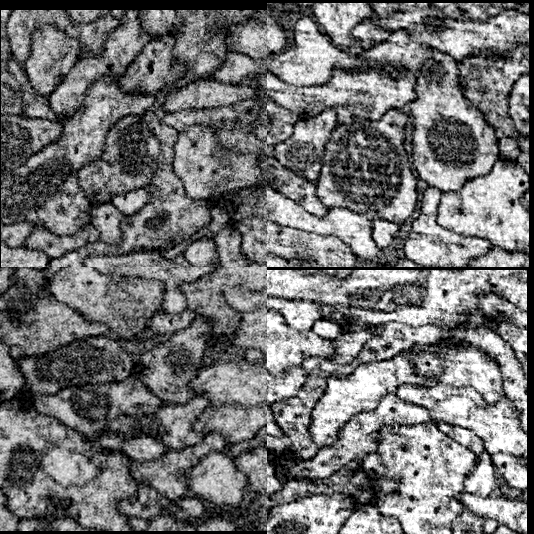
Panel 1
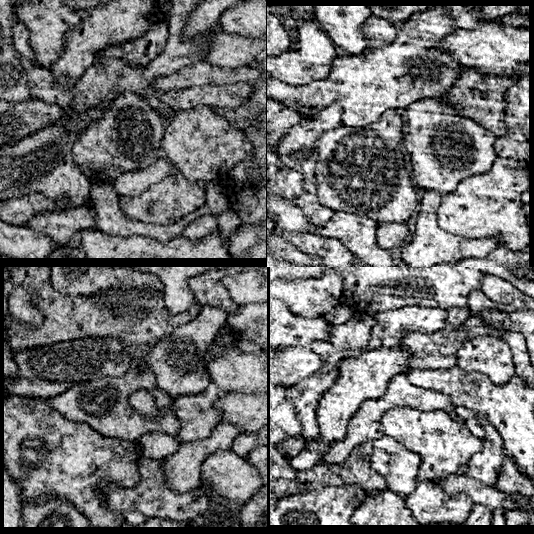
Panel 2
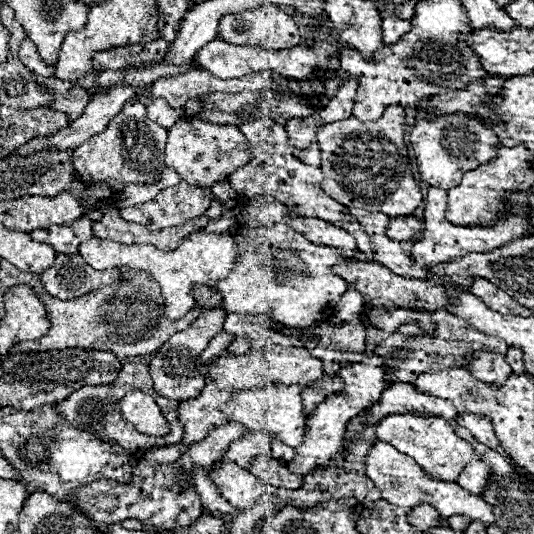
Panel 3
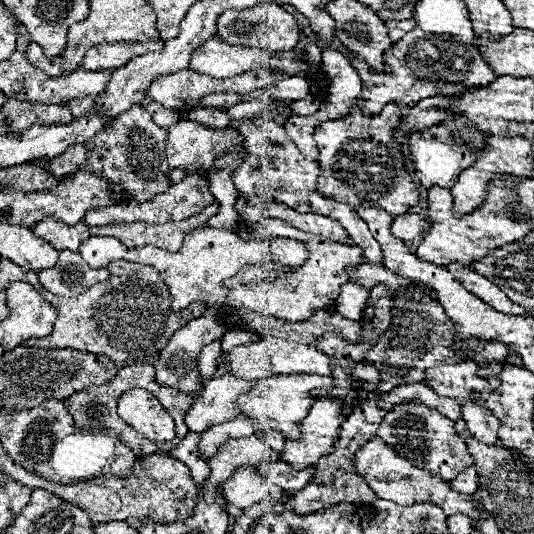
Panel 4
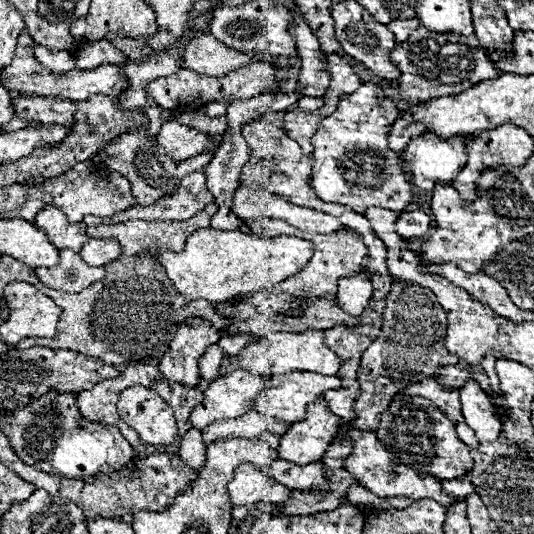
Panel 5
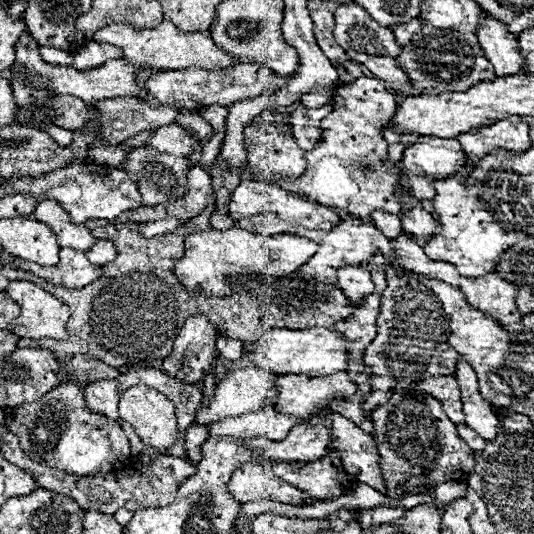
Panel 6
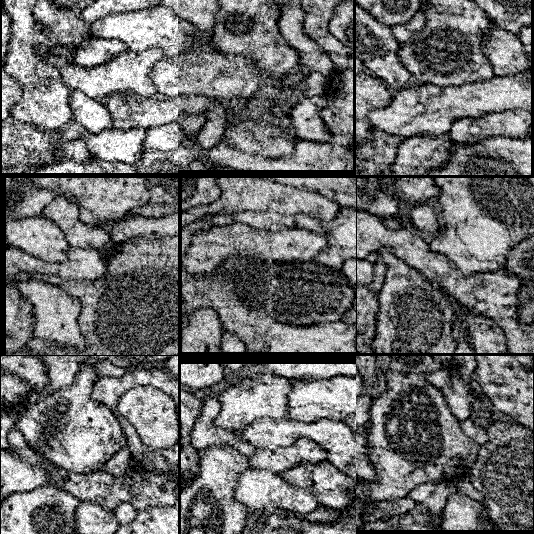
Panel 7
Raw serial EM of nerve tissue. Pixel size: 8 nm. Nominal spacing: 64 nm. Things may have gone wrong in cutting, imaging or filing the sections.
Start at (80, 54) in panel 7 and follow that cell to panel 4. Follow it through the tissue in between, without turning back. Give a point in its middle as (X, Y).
(103, 56)

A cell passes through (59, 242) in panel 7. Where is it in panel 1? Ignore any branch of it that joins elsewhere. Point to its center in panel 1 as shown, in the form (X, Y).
(13, 263)

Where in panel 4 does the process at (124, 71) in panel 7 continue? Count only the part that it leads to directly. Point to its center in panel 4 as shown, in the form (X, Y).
(17, 78)

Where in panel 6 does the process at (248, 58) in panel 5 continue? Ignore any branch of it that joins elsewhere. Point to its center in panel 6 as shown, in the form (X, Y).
(165, 46)

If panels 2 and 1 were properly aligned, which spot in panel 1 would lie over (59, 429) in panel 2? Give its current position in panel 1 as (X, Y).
(54, 434)

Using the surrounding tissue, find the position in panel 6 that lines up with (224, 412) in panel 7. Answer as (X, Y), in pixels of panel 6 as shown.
(221, 404)

